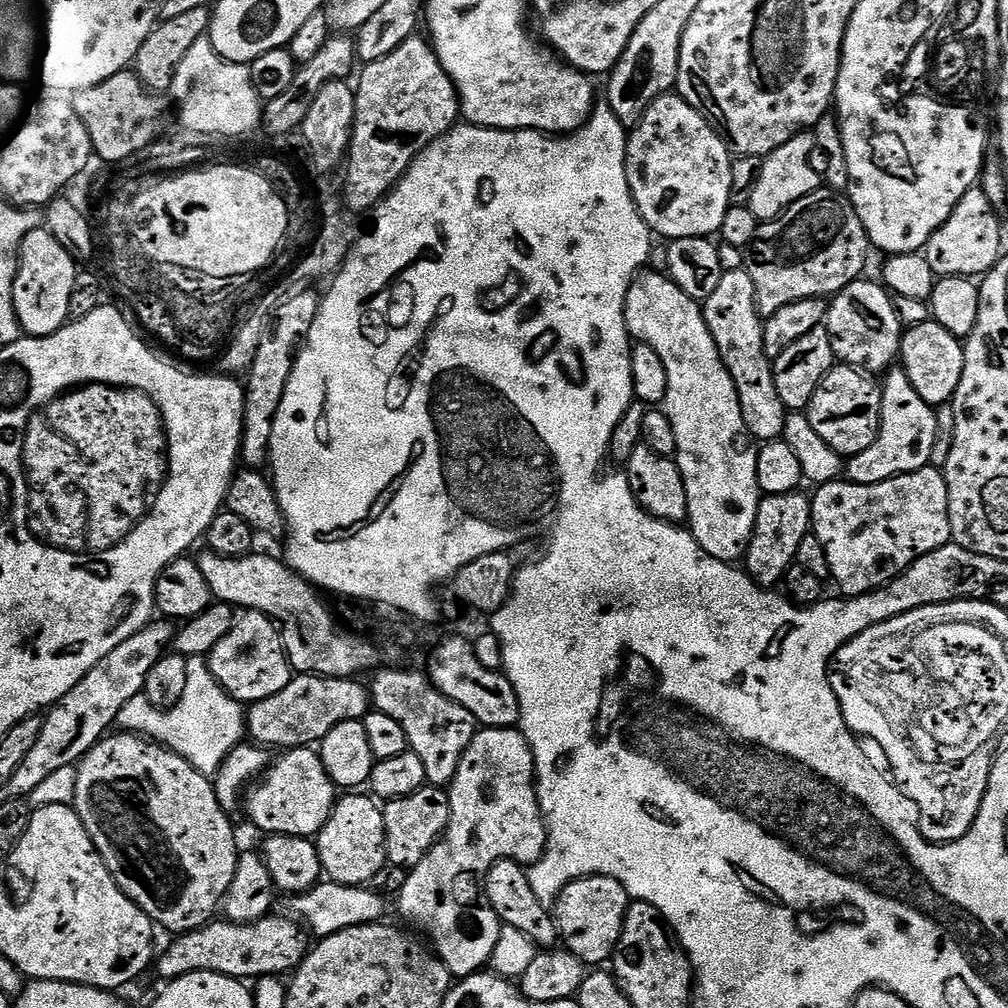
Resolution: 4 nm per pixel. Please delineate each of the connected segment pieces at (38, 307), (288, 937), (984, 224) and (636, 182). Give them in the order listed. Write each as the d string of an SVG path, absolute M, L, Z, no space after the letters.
M47 227L35 228L22 242L18 253L18 267L14 278L14 310L21 333L30 336L49 336L69 323L70 294L78 275L74 258L54 238Z
M269 914L253 924L233 924L227 918L220 918L193 932L177 935L173 939L176 941L161 956L159 953L154 972L164 982L177 980L191 972L213 972L245 982L262 976L283 977L284 972L295 973L310 951L309 937L299 923L276 915Z
M977 186L962 194L962 202L954 206L954 214L942 222L938 230L923 248L922 254L926 262L930 262L930 270L934 270L937 278L941 276L983 277L1000 261L1000 220L998 209L986 198L984 189Z
M679 94L660 96L652 103L650 110L646 110L640 123L631 129L628 138L626 178L636 209L657 237L669 241L695 236L708 238L719 233L722 218L726 218L732 204L733 159L733 153L720 133L701 112L694 110L694 106L686 103Z

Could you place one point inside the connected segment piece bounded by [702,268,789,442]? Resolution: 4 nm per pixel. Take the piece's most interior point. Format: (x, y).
(737, 327)

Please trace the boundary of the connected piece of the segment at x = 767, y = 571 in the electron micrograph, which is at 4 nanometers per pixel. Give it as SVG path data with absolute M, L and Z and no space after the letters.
M803 491L787 492L786 494L774 494L773 496L764 496L758 506L758 514L754 522L754 530L752 537L748 543L746 553L746 571L751 576L755 584L761 588L769 590L775 589L776 583L783 581L788 575L788 569L793 567L796 555L798 554L798 546L802 544L804 539L810 535L812 526L812 502L807 495L803 496Z

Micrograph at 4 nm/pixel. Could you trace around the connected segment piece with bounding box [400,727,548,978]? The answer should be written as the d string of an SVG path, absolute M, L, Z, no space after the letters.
M481 727L476 733L474 742L470 742L470 746L466 746L466 754L462 754L458 770L454 774L452 783L447 789L450 798L450 822L448 829L445 830L443 836L437 840L436 845L426 854L426 858L422 858L422 862L418 862L418 866L411 869L407 873L408 876L404 880L404 885L400 888L400 912L412 924L417 924L422 931L428 932L431 947L446 967L448 973L453 978L463 978L465 976L474 976L481 971L491 961L494 954L494 946L498 946L498 934L502 927L498 914L494 914L494 910L488 905L488 899L484 897L484 879L490 870L490 866L494 866L500 860L513 860L525 866L531 866L538 863L544 853L544 847L548 841L548 827L544 824L544 816L540 812L540 803L536 797L536 763L532 757L530 746L526 742L524 733L516 728L486 728Z

